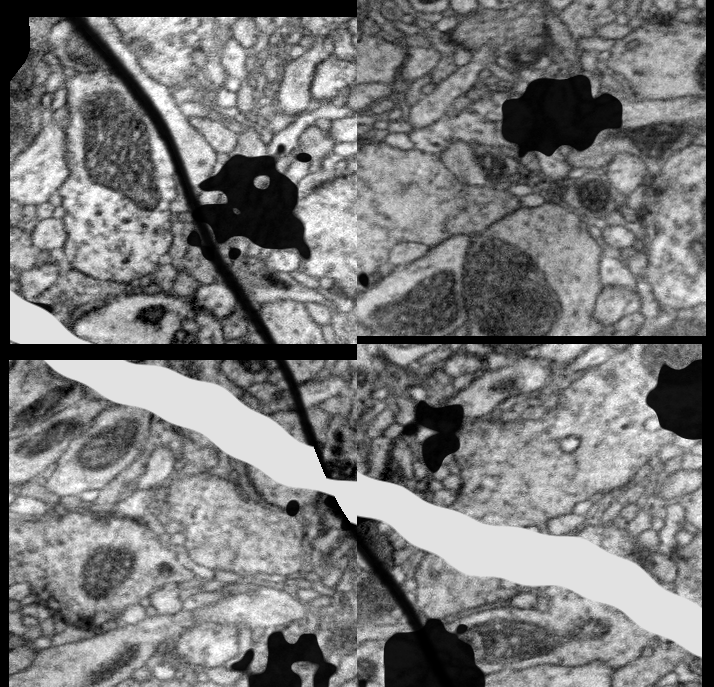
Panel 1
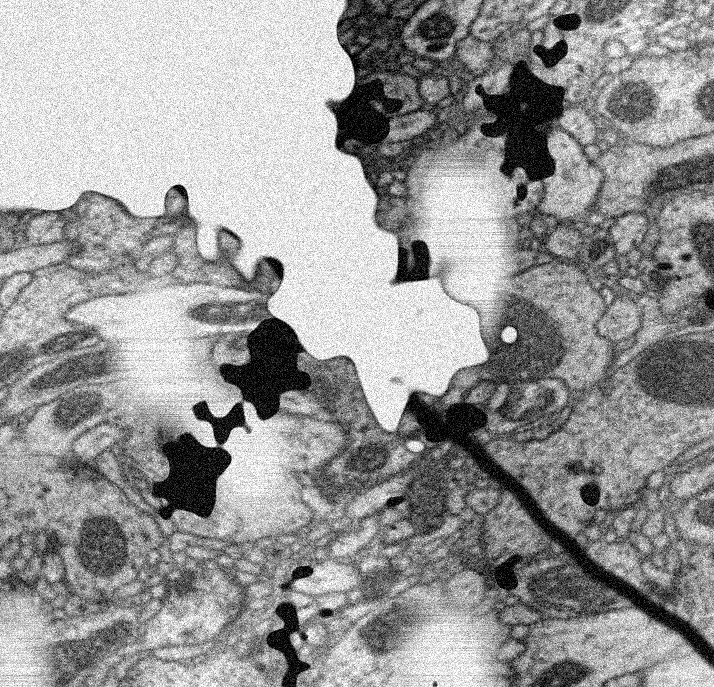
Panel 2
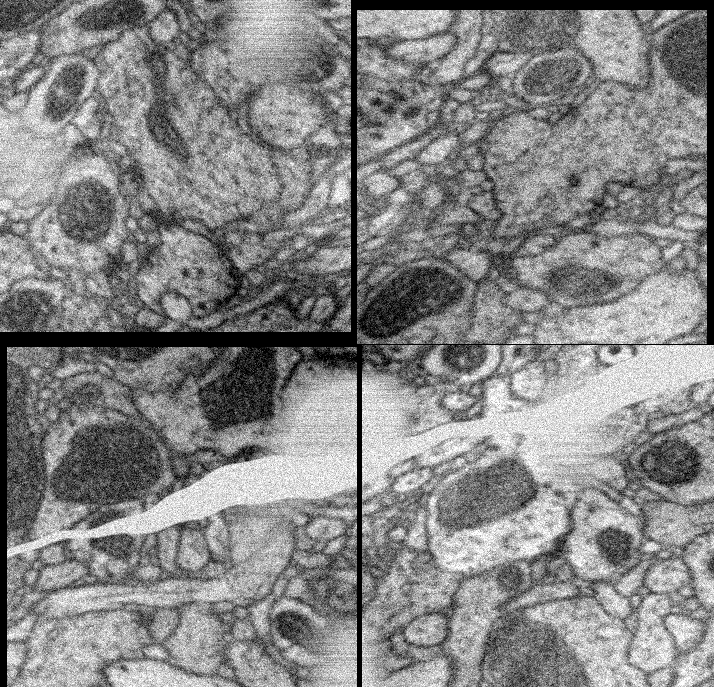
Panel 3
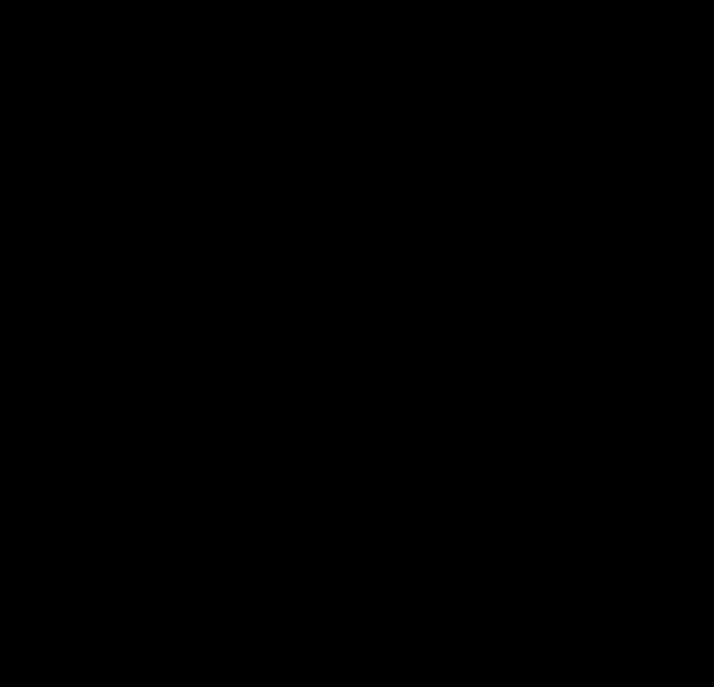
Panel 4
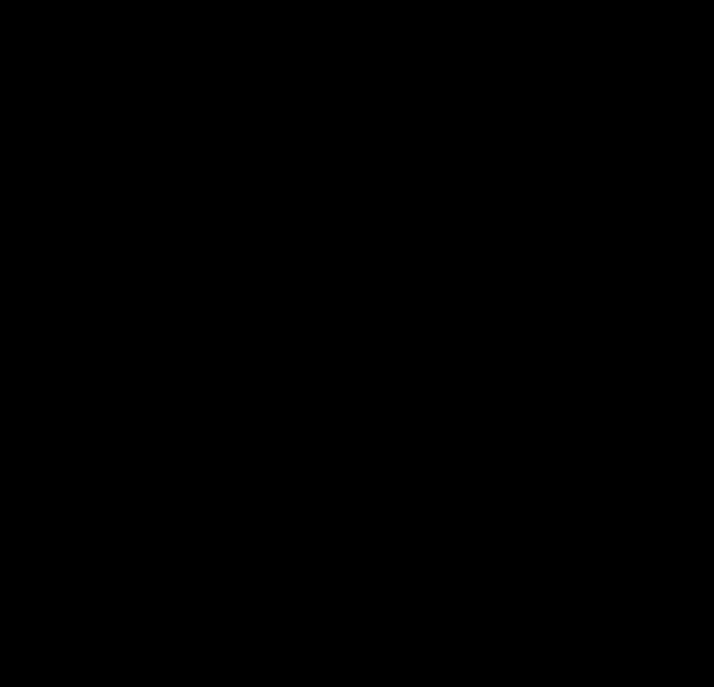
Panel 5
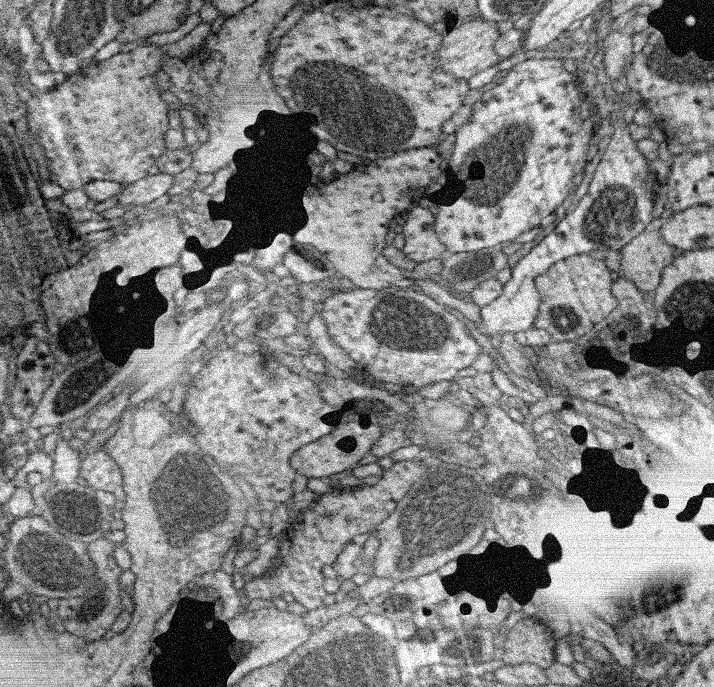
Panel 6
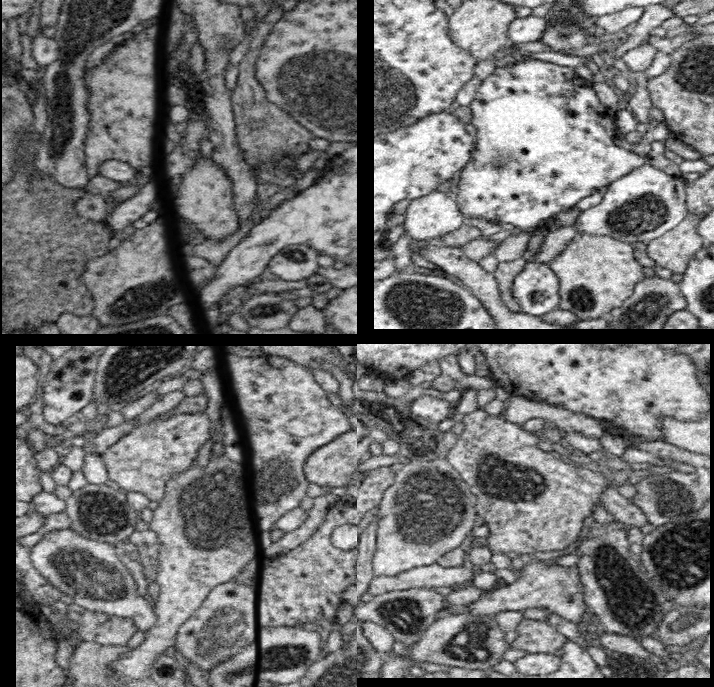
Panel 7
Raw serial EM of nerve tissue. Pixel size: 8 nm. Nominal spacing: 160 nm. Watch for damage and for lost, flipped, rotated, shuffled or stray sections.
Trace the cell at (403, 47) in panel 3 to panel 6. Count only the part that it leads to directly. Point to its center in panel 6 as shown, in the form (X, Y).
(618, 199)

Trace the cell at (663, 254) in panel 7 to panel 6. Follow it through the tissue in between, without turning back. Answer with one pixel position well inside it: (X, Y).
(641, 261)

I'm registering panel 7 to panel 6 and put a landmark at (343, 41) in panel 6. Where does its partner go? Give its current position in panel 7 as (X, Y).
(325, 27)

